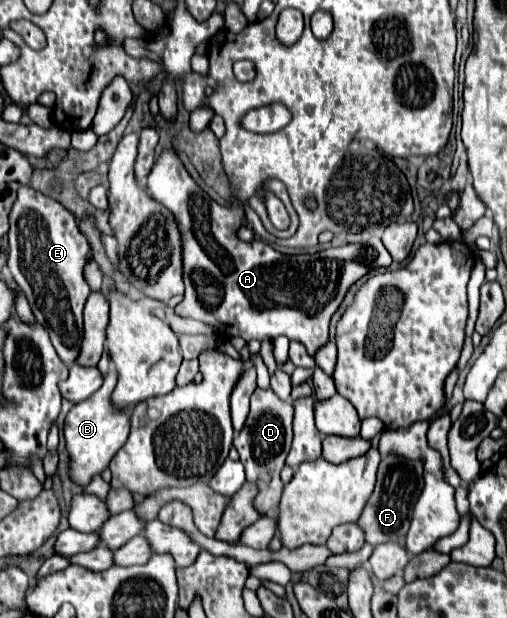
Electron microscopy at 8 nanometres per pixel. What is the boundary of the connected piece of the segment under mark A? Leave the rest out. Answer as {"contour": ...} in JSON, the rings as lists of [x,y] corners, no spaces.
{"contour":[[[164,152],[156,160],[152,172],[148,174],[146,192],[150,192],[150,196],[158,204],[168,208],[174,214],[174,218],[178,220],[178,230],[180,230],[180,238],[182,238],[182,266],[184,266],[184,288],[186,290],[184,290],[182,302],[178,306],[174,306],[174,312],[182,318],[194,318],[198,322],[214,326],[214,330],[220,336],[228,336],[228,338],[240,336],[246,342],[250,342],[250,340],[262,342],[266,338],[272,340],[272,338],[276,338],[276,334],[284,334],[290,340],[302,342],[308,348],[308,354],[312,358],[328,342],[330,318],[342,304],[350,286],[356,280],[360,280],[364,274],[368,274],[370,268],[390,266],[392,258],[394,258],[394,262],[404,262],[412,250],[416,230],[418,230],[418,226],[414,222],[388,226],[382,234],[382,242],[386,248],[382,246],[380,238],[374,238],[376,244],[370,242],[368,246],[346,244],[340,248],[330,248],[330,256],[320,254],[320,252],[306,254],[306,256],[284,256],[260,240],[242,242],[236,236],[236,230],[242,224],[244,210],[234,192],[232,193],[233,200],[227,207],[210,200],[208,194],[204,194],[198,188],[198,184],[190,178],[190,174],[182,166],[176,152]]]}

